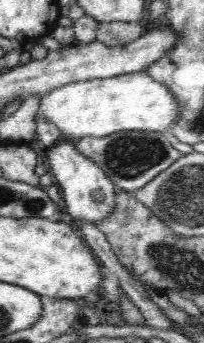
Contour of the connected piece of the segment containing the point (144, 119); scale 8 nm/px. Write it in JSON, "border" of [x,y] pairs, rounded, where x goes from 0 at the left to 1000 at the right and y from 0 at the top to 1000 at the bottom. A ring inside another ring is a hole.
{"border":[[[681,207],[505,230],[373,236],[275,254],[206,280],[167,353],[216,347],[240,359],[265,359],[314,405],[373,417],[407,399],[525,399],[544,388],[598,382],[745,382],[828,394],[833,370],[868,344],[873,300],[833,259],[760,236],[760,227],[740,224],[716,207]]]}

